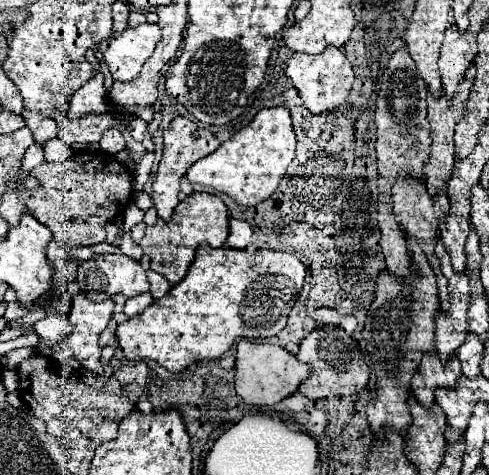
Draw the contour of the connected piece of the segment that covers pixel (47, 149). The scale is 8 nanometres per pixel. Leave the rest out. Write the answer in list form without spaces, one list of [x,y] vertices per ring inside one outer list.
[[[52,138],[44,144],[44,158],[52,164],[60,164],[72,156],[72,148],[68,148],[60,138]]]

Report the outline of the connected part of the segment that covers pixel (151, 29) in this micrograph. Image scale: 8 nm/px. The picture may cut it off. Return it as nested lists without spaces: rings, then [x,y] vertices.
[[[140,24],[138,28],[128,28],[124,30],[122,34],[118,34],[116,38],[112,40],[102,40],[100,42],[100,52],[104,54],[104,62],[108,64],[114,80],[120,80],[120,82],[128,82],[128,80],[134,80],[138,74],[140,74],[140,68],[144,66],[144,62],[152,56],[156,44],[162,40],[162,34],[160,34],[160,26],[158,24]]]

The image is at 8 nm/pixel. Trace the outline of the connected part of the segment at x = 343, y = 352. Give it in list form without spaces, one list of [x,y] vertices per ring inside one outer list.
[[[322,326],[322,328],[310,332],[302,340],[300,352],[298,352],[296,358],[300,362],[310,364],[310,368],[312,368],[312,374],[298,388],[298,392],[304,394],[310,400],[358,394],[368,384],[370,372],[368,372],[366,360],[362,358],[362,352],[358,348],[358,342],[354,338],[350,338],[338,326]]]

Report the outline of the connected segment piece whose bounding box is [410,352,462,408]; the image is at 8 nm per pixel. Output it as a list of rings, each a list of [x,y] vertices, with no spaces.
[[[428,352],[424,354],[418,372],[412,376],[410,388],[414,392],[414,396],[418,398],[418,402],[426,408],[434,406],[434,388],[436,386],[454,386],[458,382],[458,378],[462,378],[462,370],[460,370],[460,362],[456,358],[452,358],[448,364],[442,364],[438,360],[436,352]]]

